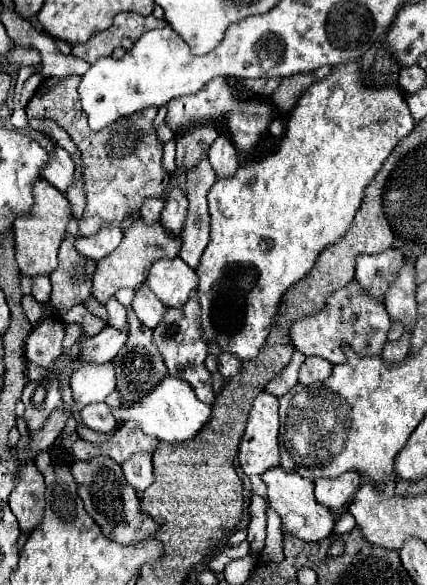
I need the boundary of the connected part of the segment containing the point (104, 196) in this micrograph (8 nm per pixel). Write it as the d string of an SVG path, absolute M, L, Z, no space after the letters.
M71 75L65 79L55 79L55 77L47 77L41 87L37 89L37 93L31 97L29 105L27 105L27 117L47 117L53 119L61 129L67 131L67 135L73 139L73 143L79 147L81 151L81 159L83 159L83 189L85 189L85 211L83 217L79 219L79 231L81 235L93 235L97 229L101 229L101 225L105 223L121 223L131 211L139 211L141 203L147 197L161 197L163 191L167 189L171 177L169 173L163 169L163 143L157 137L157 131L153 129L153 119L157 115L157 107L149 107L143 109L141 113L133 113L128 117L120 118L115 122L115 125L109 125L101 131L93 131L89 129L87 123L87 115L81 107L79 101L79 77Z

